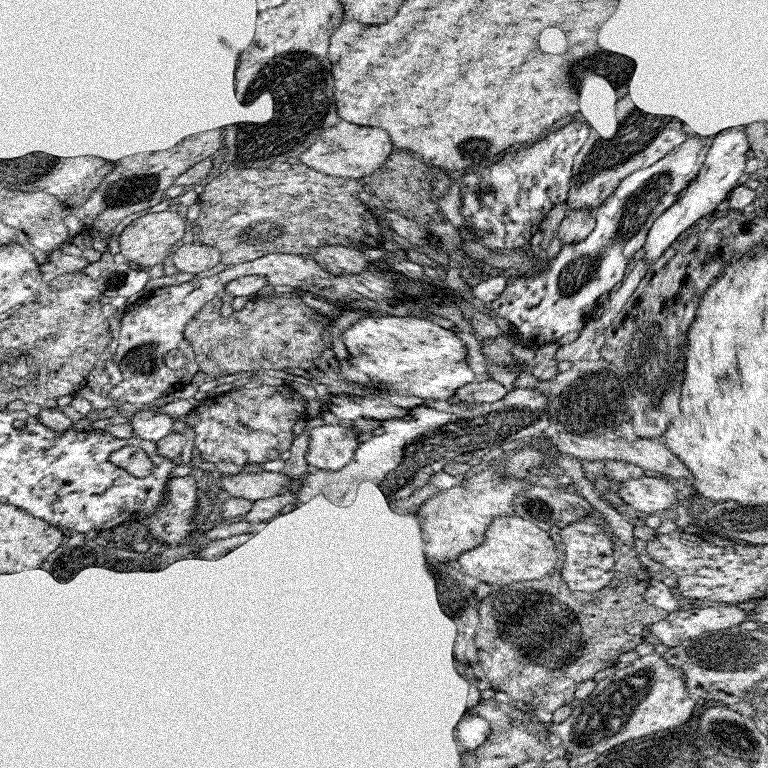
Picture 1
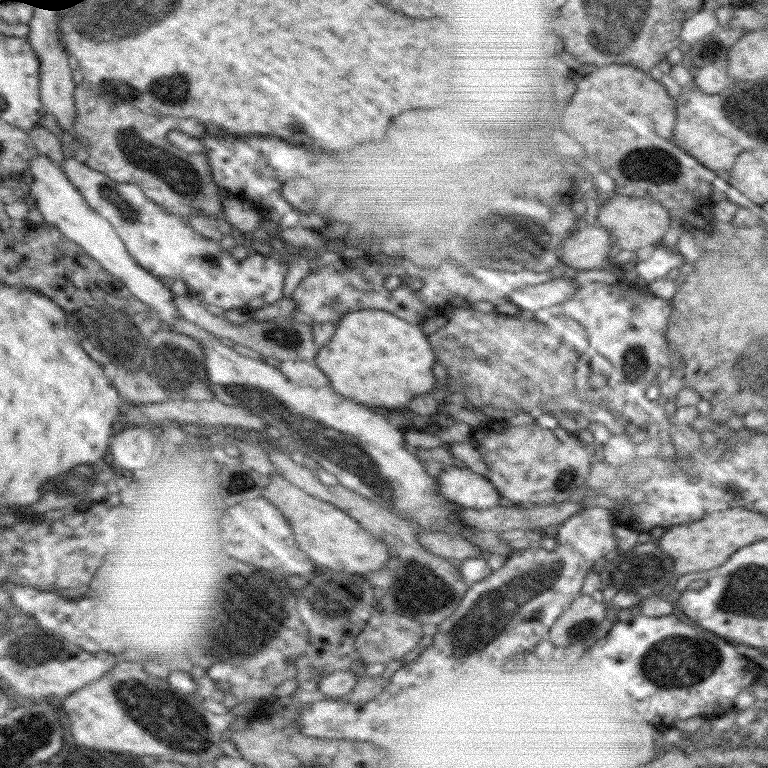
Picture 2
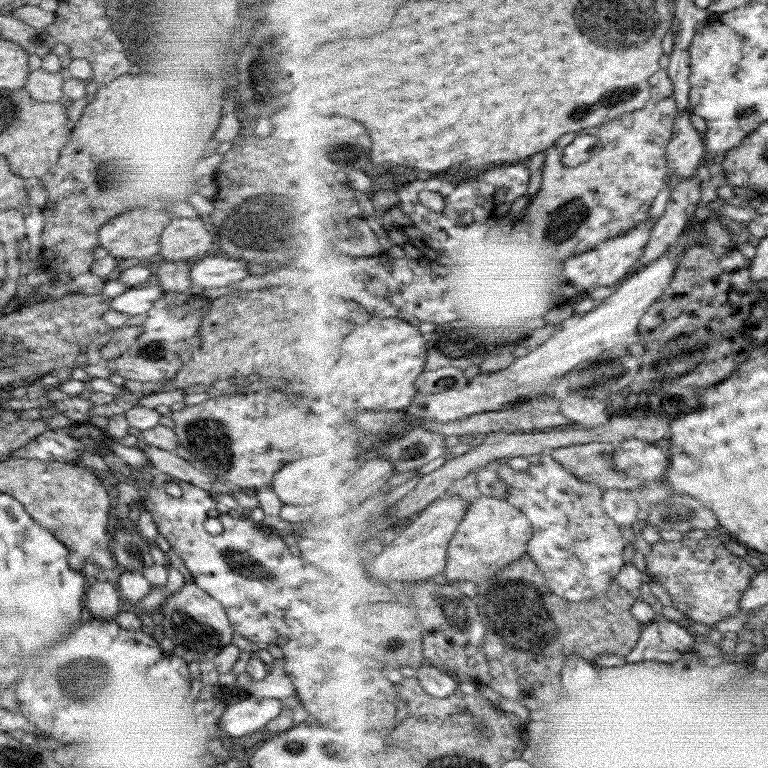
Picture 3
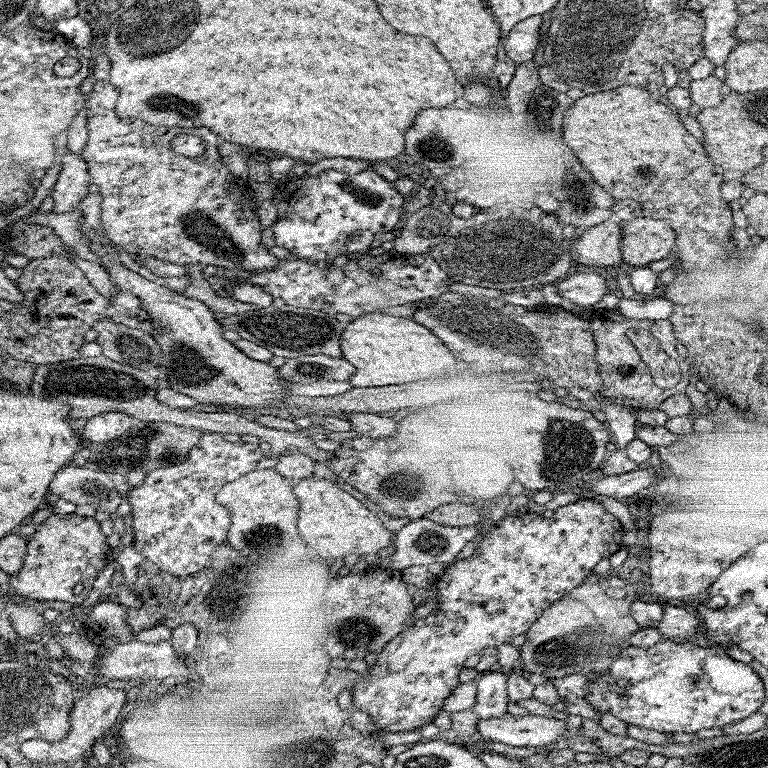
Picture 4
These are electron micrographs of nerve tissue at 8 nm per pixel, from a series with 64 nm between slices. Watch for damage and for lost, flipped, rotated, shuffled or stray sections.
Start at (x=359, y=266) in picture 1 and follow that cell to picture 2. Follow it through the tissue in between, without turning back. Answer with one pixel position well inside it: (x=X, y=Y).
(x=426, y=248)

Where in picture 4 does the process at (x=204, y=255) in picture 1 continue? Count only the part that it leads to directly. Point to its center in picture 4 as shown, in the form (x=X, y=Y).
(x=598, y=249)

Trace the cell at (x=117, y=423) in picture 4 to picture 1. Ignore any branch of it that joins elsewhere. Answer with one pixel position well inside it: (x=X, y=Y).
(x=650, y=495)

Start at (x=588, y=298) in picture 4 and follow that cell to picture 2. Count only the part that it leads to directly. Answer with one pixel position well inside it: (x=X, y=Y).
(x=540, y=296)

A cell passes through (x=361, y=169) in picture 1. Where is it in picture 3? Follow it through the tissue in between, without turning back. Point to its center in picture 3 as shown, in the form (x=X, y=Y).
(x=335, y=144)

